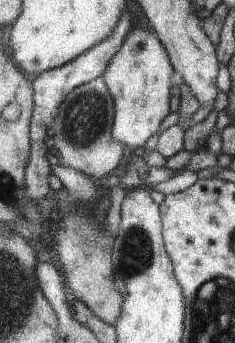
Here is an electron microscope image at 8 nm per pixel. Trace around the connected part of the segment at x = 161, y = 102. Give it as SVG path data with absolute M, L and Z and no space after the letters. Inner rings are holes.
M136 22L135 28L131 30L131 34L127 38L127 42L123 44L121 52L113 58L113 62L107 70L107 74L105 74L107 84L116 100L115 138L135 153L142 154L144 146L147 146L147 142L161 130L161 126L163 126L163 122L169 114L169 88L171 88L171 76L173 76L171 65L167 48L156 30L153 28L147 31Z

